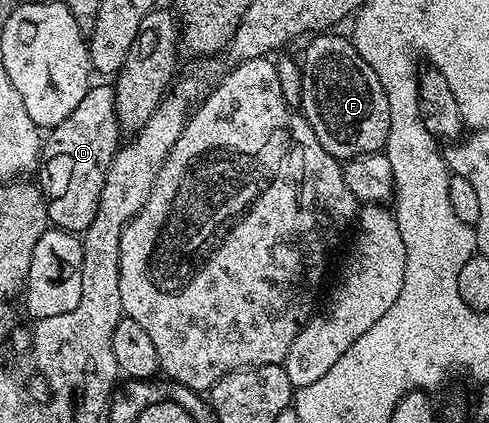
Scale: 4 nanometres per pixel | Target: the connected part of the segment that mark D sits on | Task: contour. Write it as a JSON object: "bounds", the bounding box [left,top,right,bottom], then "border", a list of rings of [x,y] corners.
{"bounds":[37,85,121,232],"border":[[[92,85],[85,100],[46,135],[37,167],[37,185],[47,201],[47,220],[52,227],[82,232],[97,216],[97,200],[105,184],[105,172],[121,145],[115,111],[115,91],[110,85]]]}

